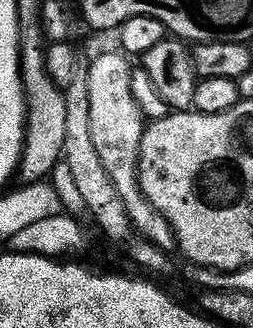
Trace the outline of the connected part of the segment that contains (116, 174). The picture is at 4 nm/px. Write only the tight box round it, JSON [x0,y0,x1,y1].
[87,51,176,250]

